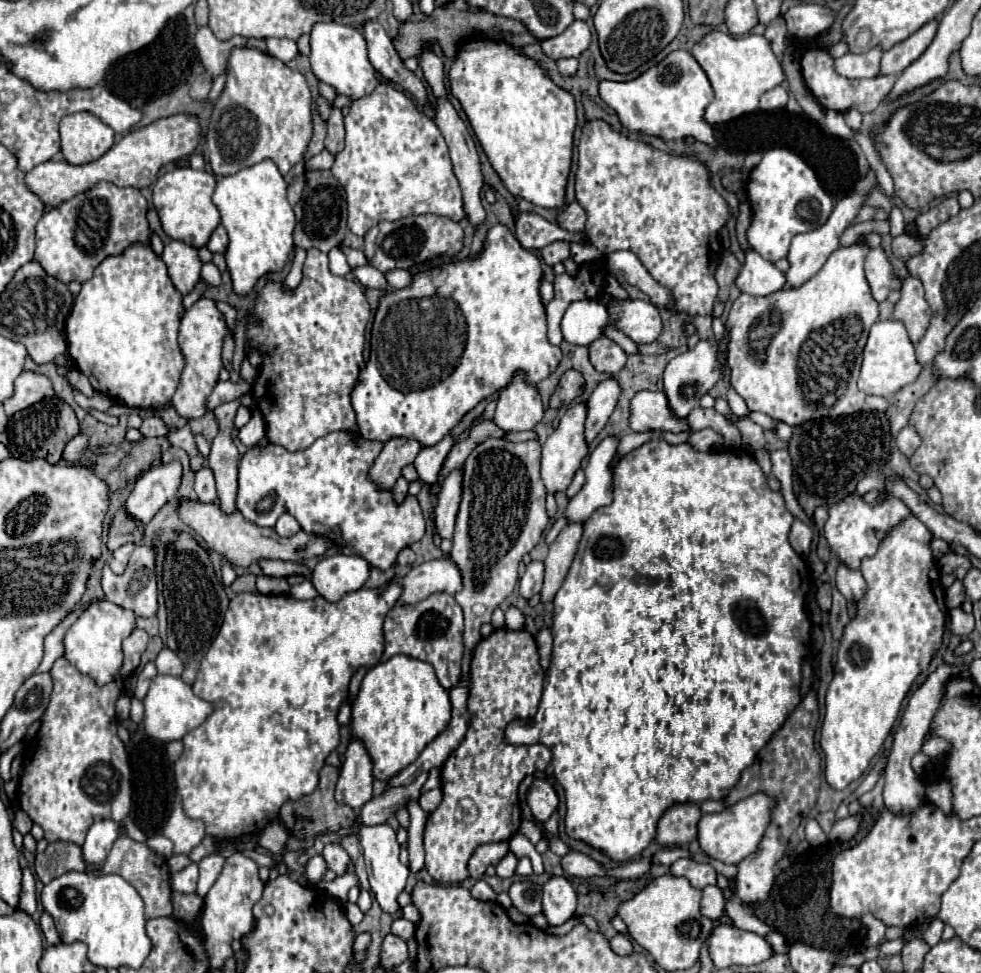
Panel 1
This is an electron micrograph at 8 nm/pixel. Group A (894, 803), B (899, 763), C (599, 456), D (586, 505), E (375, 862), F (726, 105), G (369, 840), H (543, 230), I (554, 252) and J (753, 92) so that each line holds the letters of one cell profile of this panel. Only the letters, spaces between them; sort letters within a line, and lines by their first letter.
A B
C D
E G
F J
H
I

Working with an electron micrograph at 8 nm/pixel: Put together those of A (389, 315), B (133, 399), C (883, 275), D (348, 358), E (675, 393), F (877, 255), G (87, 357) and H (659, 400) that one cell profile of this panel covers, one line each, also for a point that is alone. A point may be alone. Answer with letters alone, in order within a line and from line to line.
A
B G
C F
D
E
H

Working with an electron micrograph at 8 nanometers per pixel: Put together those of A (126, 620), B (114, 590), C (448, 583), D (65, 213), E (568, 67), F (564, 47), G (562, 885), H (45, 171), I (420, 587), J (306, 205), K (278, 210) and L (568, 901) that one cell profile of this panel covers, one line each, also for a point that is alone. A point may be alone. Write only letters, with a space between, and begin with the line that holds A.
A
B
C I
D
E
F
G L
H
J
K

